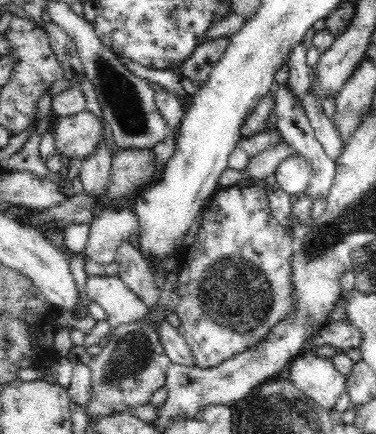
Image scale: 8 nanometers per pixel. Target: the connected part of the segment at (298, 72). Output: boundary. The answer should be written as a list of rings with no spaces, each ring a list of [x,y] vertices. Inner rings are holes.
[[[302,40],[292,48],[290,56],[286,61],[289,66],[289,77],[285,81],[288,90],[295,96],[297,104],[302,103],[302,98],[306,96],[306,92],[310,90],[311,86],[311,76],[309,66],[306,63],[306,52],[309,47]]]

